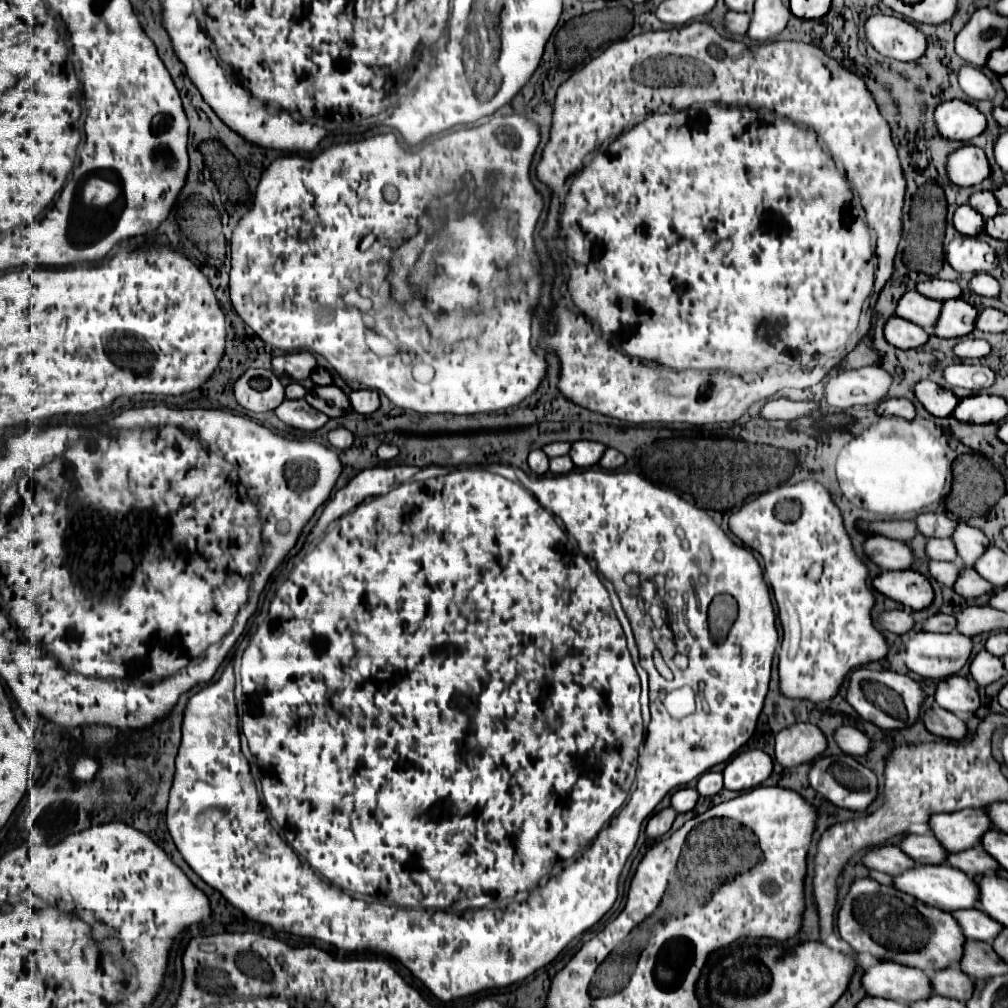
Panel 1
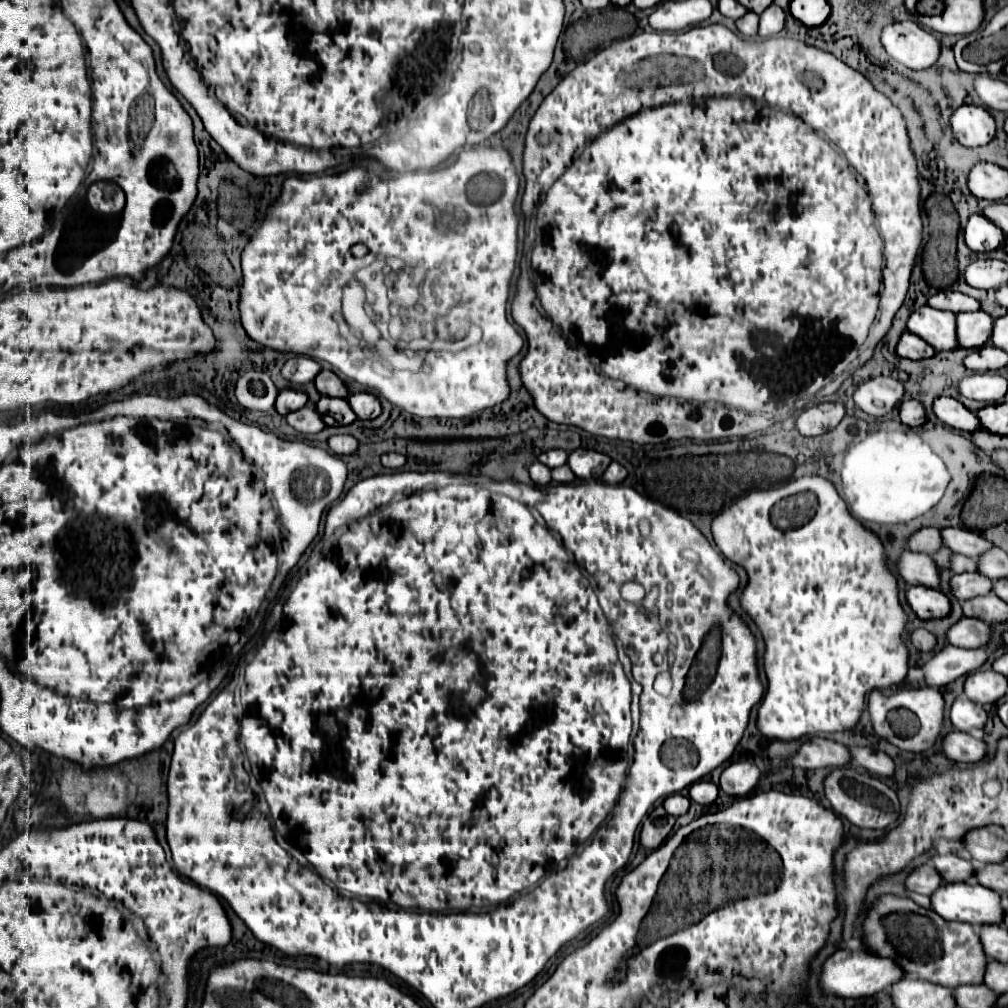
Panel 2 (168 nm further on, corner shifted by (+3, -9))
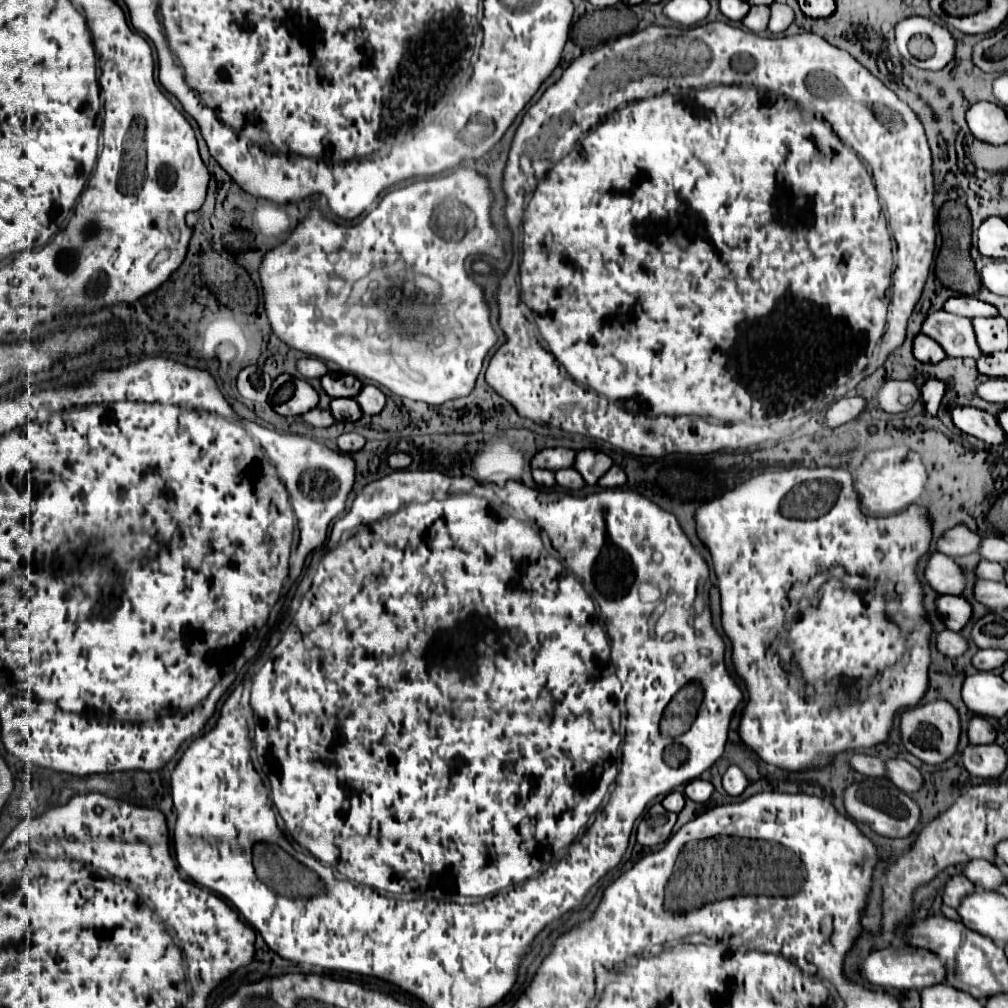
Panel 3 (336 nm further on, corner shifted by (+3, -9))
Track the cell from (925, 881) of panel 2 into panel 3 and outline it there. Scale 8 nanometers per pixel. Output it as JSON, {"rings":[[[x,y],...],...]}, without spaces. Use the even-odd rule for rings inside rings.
{"rings":[[[955,875],[945,883],[941,897],[945,905],[957,909],[961,905],[961,899],[965,899],[965,895],[971,895],[973,891],[975,891],[975,885],[969,883],[969,879],[965,879],[963,875]]]}

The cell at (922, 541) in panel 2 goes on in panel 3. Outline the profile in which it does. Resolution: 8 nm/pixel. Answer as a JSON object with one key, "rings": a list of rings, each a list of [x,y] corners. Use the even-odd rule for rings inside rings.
{"rings":[[[957,525],[951,531],[947,531],[943,535],[943,539],[939,541],[937,549],[949,557],[959,557],[959,555],[969,555],[969,553],[977,553],[979,545],[983,541],[983,535],[971,531],[965,525]]]}

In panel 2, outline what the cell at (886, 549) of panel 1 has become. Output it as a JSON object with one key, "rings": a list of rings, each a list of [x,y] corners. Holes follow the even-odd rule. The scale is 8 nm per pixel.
{"rings":[[[903,551],[897,561],[897,573],[907,585],[925,585],[937,589],[939,573],[933,559],[925,553]]]}

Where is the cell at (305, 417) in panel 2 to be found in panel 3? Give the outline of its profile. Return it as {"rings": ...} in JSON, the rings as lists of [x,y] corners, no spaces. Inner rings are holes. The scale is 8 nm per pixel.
{"rings":[[[319,407],[307,411],[307,413],[303,415],[303,419],[305,419],[307,423],[311,423],[313,427],[331,427],[331,425],[335,423],[331,411],[323,411],[323,409],[319,409]]]}

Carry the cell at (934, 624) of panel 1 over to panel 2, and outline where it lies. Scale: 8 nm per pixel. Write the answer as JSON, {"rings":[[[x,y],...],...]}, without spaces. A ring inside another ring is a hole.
{"rings":[[[961,617],[947,631],[947,641],[955,647],[965,647],[965,649],[983,647],[989,641],[989,637],[991,637],[989,625],[985,621],[969,617]]]}

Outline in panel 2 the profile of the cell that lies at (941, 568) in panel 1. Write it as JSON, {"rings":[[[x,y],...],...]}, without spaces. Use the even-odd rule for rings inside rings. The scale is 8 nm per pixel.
{"rings":[[[959,573],[959,575],[951,575],[949,587],[953,597],[965,601],[977,595],[987,595],[991,591],[991,581],[979,573]]]}

